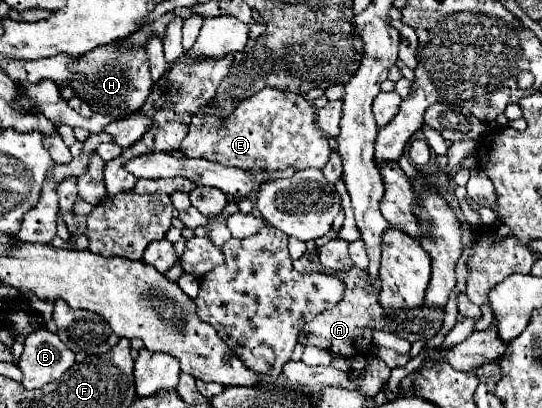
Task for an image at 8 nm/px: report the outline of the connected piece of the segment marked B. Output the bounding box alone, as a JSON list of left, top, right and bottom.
[19,331,75,389]

